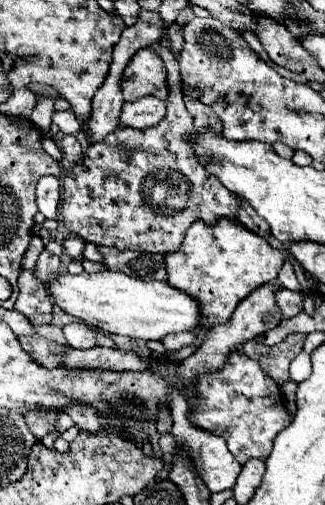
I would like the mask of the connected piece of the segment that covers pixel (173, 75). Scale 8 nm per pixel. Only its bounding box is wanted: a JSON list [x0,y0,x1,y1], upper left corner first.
[60,44,240,254]

